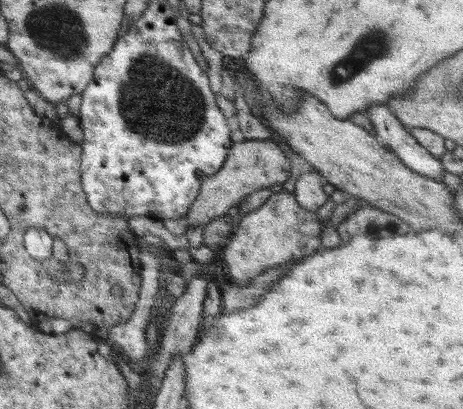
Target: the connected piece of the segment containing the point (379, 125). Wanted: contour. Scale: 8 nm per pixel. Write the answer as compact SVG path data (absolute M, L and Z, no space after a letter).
M373 104L373 106L369 106L366 114L370 116L373 124L372 133L384 140L408 168L434 181L442 181L445 169L441 159L434 158L423 146L420 146L418 141L410 134L410 130L401 124L386 104Z

